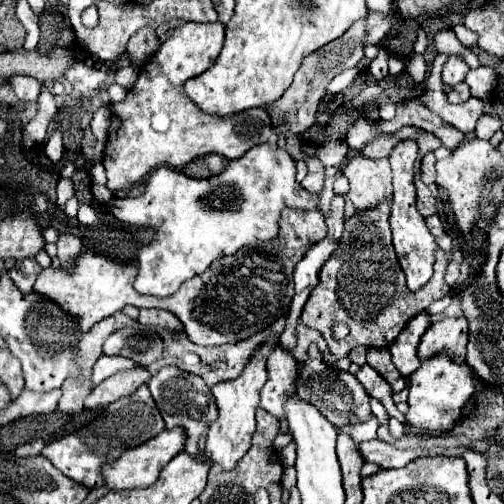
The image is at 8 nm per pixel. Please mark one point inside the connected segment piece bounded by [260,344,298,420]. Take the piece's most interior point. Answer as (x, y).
(281, 367)

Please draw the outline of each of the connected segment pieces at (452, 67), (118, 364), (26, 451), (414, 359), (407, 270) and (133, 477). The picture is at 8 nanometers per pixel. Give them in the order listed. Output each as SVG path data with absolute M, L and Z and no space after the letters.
M450 56L448 62L444 64L444 70L442 70L442 82L448 84L448 86L456 86L456 84L460 84L466 78L468 70L470 68L468 68L468 64L462 58Z
M100 356L92 368L92 376L90 376L90 384L96 386L102 380L106 380L108 376L120 372L120 370L130 370L136 364L132 360L126 360L122 356Z
M34 440L34 442L28 442L28 444L18 446L18 448L14 450L14 454L16 454L16 456L38 456L38 454L42 452L42 448L44 448L42 440Z
M420 312L418 316L414 316L406 328L398 334L398 340L394 340L394 344L388 348L392 354L392 361L396 364L398 372L408 378L412 376L412 372L416 370L414 366L420 366L420 358L418 358L418 342L422 338L422 334L428 330L428 326L432 324L432 318L428 312Z
M402 140L390 154L392 164L392 206L390 206L390 228L392 228L392 244L400 262L400 268L406 274L408 288L420 290L432 278L434 252L438 252L438 244L430 234L422 214L416 210L416 188L414 188L414 162L418 158L418 146L414 140Z
M172 428L172 430L164 430L158 436L150 438L146 444L140 444L136 448L126 450L116 462L108 464L102 468L104 480L112 490L128 490L128 488L148 488L158 480L160 470L172 460L174 454L182 452L186 444L186 432L184 428Z

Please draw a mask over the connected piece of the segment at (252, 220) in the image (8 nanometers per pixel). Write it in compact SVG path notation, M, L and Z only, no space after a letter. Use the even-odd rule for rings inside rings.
M258 144L252 150L248 150L242 158L230 160L226 170L210 180L194 180L168 166L154 170L148 178L146 192L142 196L120 200L120 204L114 204L112 200L110 204L110 212L122 222L152 226L156 230L156 240L140 250L138 258L140 268L134 280L134 290L150 296L170 296L180 288L182 282L206 272L206 268L214 260L230 256L232 252L238 252L244 246L266 242L272 240L272 236L278 236L278 218L284 208L294 208L294 210L318 208L318 196L306 192L294 180L294 176L296 176L296 164L290 158L290 154L284 148L270 144Z

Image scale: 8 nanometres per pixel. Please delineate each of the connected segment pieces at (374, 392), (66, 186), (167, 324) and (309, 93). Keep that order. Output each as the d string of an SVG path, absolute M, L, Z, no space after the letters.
M368 364L362 366L362 368L358 370L356 378L358 378L358 382L364 386L364 390L366 390L372 398L376 398L376 400L380 400L380 402L384 404L384 408L388 410L388 414L390 414L392 418L396 418L403 424L406 424L405 415L402 412L398 412L396 404L392 402L392 388L390 388L390 384L386 384L386 380L384 380L374 368L370 368Z
M60 178L58 186L56 186L56 194L58 194L58 208L60 208L60 210L64 210L66 202L74 196L72 180L70 180L70 178Z
M140 310L138 322L144 326L160 326L160 328L166 328L168 332L176 332L176 334L184 332L182 322L168 310Z
M366 18L356 20L338 40L332 40L324 48L320 48L318 52L314 52L302 60L302 66L294 74L294 82L290 84L290 88L284 92L284 96L280 100L276 100L268 106L270 118L276 120L274 122L276 134L282 134L282 136L286 136L288 132L302 134L314 124L318 104L320 104L320 98L326 94L328 82L334 76L338 76L340 72L354 68L358 64L358 60L364 56L364 40L366 40Z

